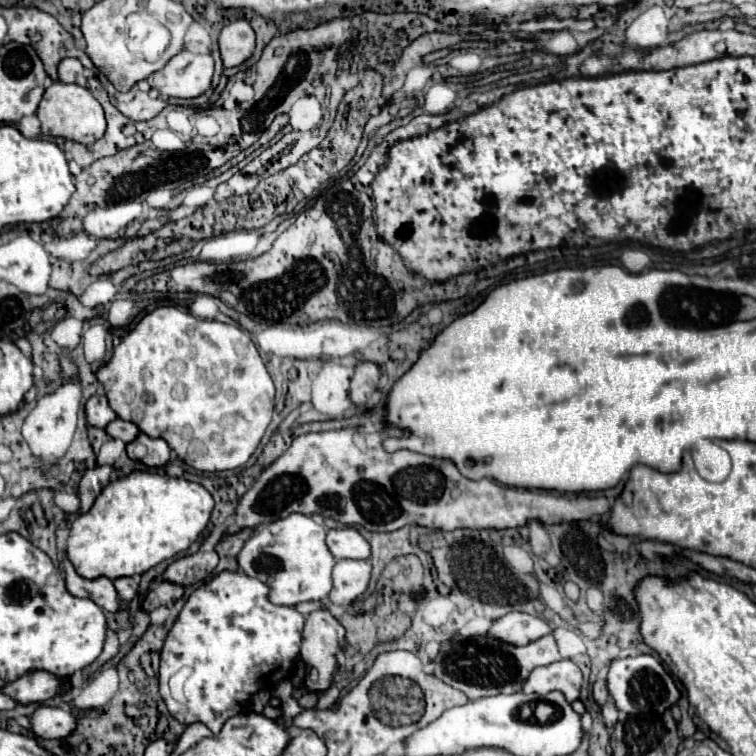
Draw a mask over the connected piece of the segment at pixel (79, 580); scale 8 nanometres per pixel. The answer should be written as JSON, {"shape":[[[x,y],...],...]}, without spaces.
{"shape":[[[66,560],[66,588],[72,596],[78,598],[88,598],[92,602],[96,602],[104,612],[108,614],[116,614],[122,610],[120,606],[120,596],[112,584],[112,580],[108,578],[96,578],[96,580],[86,580],[82,576],[76,574],[76,570],[72,568],[72,564]]]}

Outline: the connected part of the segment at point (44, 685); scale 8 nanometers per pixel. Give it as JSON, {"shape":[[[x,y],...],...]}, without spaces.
{"shape":[[[46,670],[26,672],[26,676],[6,682],[2,688],[4,694],[8,694],[12,700],[16,700],[22,706],[50,700],[68,690],[70,690],[68,676],[54,676],[52,672],[46,672]]]}

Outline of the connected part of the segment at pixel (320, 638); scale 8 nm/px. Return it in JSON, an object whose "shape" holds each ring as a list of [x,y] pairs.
{"shape":[[[328,610],[308,614],[300,660],[318,670],[318,682],[306,682],[308,692],[324,694],[332,686],[340,652],[344,652],[344,626]]]}

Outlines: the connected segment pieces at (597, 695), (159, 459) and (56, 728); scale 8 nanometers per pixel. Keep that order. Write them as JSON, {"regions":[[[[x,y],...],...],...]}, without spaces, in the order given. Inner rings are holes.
{"regions":[[[[596,680],[594,682],[594,700],[602,706],[604,702],[608,702],[610,694],[608,694],[608,686],[606,686],[606,680]]],[[[140,434],[134,442],[130,442],[126,446],[128,450],[128,456],[132,460],[138,460],[150,468],[158,468],[158,466],[166,466],[170,462],[170,456],[172,456],[172,448],[166,444],[166,440],[162,438],[150,438],[146,434]],[[138,446],[144,446],[144,456],[136,456],[136,448]]],[[[42,706],[32,716],[32,732],[40,738],[66,738],[76,732],[78,718],[62,708]]]]}

